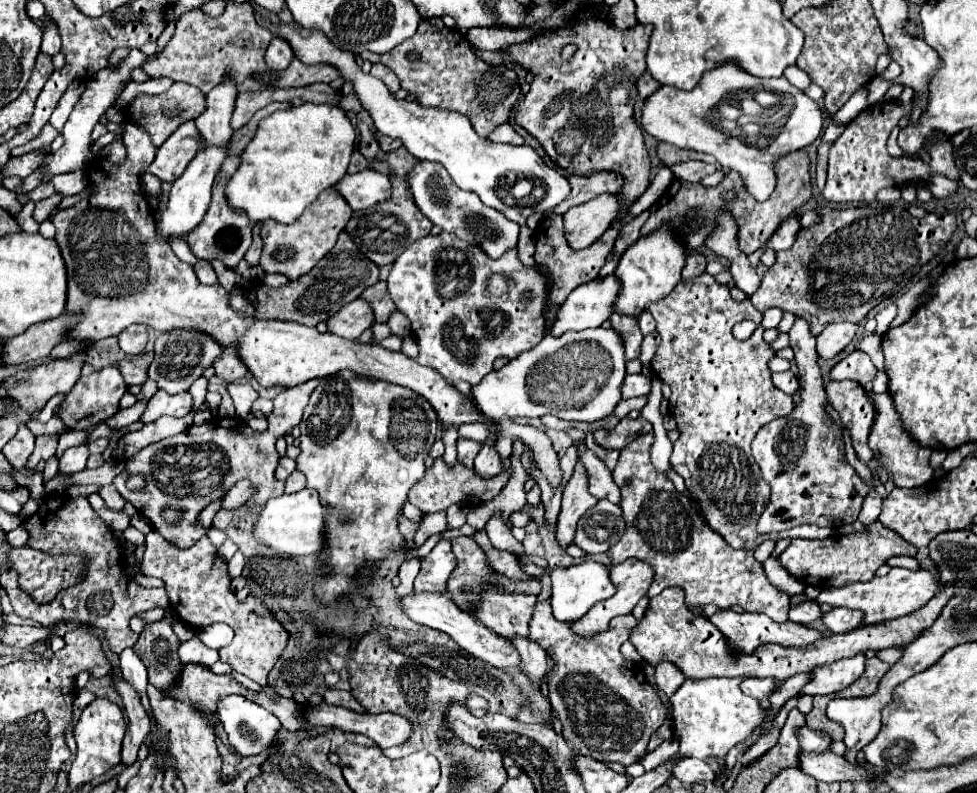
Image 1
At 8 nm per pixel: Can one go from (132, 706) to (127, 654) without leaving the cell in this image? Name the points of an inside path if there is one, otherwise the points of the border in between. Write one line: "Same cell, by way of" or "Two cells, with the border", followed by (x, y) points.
Two cells, with the border (122, 676), (131, 686), (133, 686), (135, 690), (137, 690), (138, 697), (141, 697), (142, 705), (146, 708), (148, 715), (150, 715)

